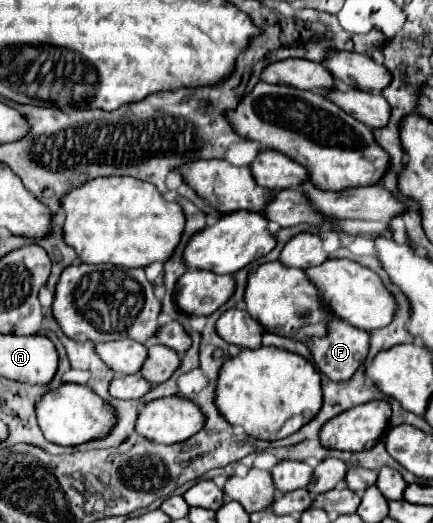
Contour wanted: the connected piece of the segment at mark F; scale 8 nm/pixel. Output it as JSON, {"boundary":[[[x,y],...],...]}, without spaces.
{"boundary":[[[330,317],[324,337],[306,341],[314,363],[332,381],[346,381],[354,375],[368,353],[368,333],[356,329],[338,317]]]}

